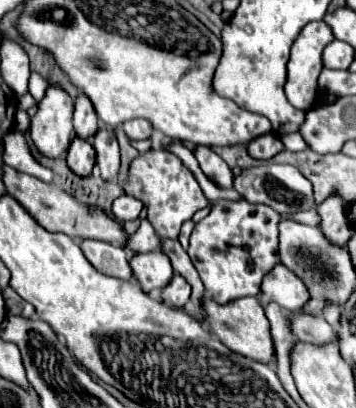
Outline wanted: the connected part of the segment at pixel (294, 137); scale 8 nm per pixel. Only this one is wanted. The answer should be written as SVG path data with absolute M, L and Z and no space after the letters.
M291 133L287 137L281 137L281 141L283 141L285 149L289 149L289 151L305 151L305 149L309 149L307 141L299 133Z

